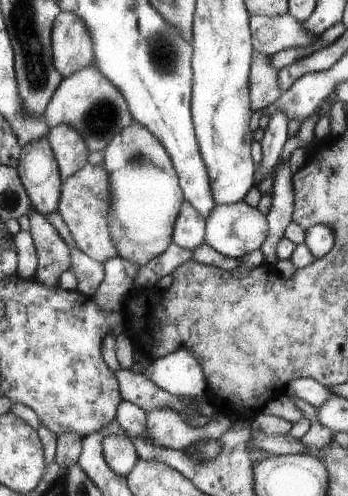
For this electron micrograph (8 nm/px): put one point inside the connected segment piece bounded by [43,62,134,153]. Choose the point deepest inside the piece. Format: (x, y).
(89, 102)

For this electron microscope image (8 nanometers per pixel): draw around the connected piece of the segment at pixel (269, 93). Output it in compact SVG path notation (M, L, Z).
M256 53L251 62L251 99L253 107L265 109L279 99L283 91L279 87L279 71L271 65L271 58Z

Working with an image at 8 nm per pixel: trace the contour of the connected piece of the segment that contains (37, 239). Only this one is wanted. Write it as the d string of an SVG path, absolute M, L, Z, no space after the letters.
M34 210L29 222L38 255L36 279L47 287L56 287L60 275L71 268L69 246L43 214Z

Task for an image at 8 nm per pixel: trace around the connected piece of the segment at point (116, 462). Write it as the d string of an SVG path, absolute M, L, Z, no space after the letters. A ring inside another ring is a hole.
M126 434L110 435L103 440L103 455L107 465L116 474L125 477L135 467L136 449Z

